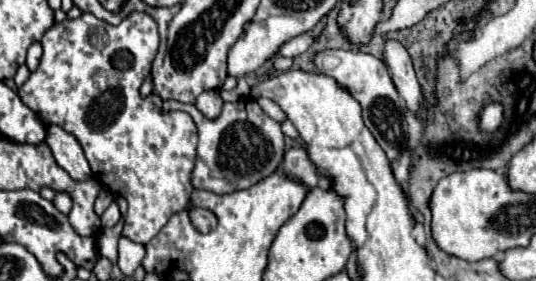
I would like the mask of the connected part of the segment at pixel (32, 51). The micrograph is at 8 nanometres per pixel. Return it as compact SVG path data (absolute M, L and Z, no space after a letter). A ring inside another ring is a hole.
M39 42L31 44L31 48L27 50L27 68L29 68L29 72L35 72L35 68L39 68L41 52L43 52L43 48L41 48Z

